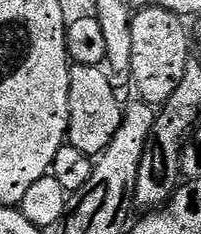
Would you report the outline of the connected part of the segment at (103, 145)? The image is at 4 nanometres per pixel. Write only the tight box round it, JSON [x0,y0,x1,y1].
[67,64,123,158]

